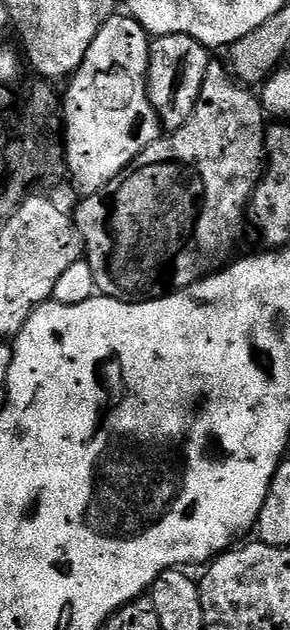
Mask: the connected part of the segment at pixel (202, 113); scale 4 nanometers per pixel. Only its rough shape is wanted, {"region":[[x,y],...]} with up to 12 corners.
{"region":[[211,60],[188,123],[73,210],[98,293],[154,301],[235,256],[259,94]]}

